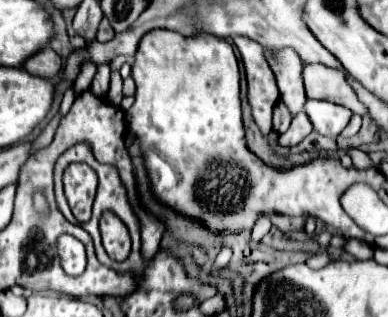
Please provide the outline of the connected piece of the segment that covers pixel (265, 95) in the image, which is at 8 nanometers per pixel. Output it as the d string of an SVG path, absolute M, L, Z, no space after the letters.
M234 37L234 45L242 55L248 81L248 101L252 115L264 135L272 131L272 107L276 105L280 93L274 75L262 55L262 45L248 37Z

